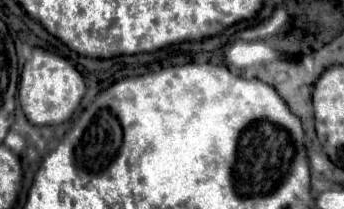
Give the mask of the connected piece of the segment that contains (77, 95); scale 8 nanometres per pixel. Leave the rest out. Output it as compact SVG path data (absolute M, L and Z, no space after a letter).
M41 47L33 49L33 57L25 63L21 73L21 83L19 83L19 103L29 123L61 125L73 115L73 111L77 109L77 103L81 103L85 95L85 81L83 81L83 75L68 60Z

